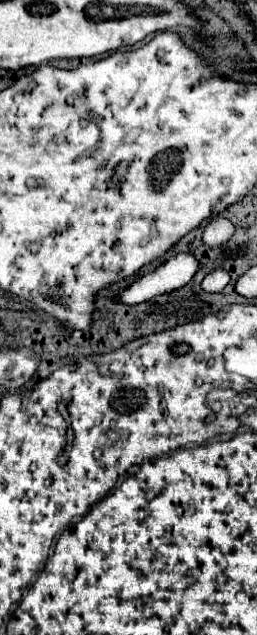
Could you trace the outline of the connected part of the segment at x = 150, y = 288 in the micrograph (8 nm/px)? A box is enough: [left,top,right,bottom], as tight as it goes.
[114,252,200,306]

